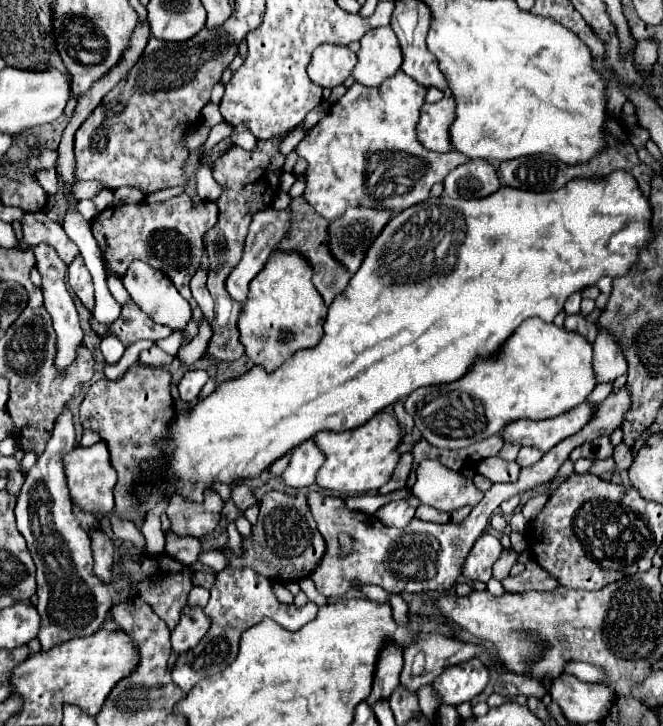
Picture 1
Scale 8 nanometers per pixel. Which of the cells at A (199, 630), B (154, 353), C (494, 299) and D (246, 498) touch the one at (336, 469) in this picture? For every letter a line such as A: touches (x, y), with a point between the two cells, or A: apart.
A: apart
B: apart
C: touches (347, 430)
D: apart

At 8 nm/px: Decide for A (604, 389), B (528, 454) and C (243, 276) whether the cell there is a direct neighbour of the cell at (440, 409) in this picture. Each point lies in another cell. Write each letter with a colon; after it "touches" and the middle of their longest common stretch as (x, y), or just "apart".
A: touches (590, 392)
B: apart
C: apart

